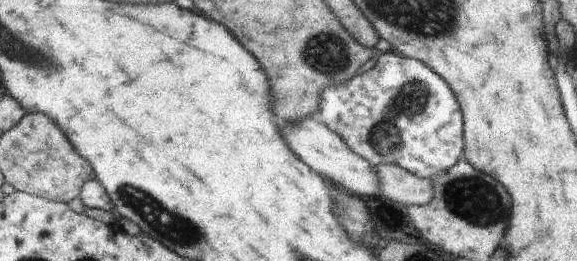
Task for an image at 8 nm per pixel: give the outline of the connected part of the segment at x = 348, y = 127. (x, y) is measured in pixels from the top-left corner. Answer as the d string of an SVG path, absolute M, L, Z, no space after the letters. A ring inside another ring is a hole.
M391 51L381 53L369 71L364 71L351 81L327 87L322 93L321 111L313 117L342 135L355 153L375 167L397 164L417 177L432 179L450 170L464 153L463 116L455 99L447 83L430 67L419 60Z

